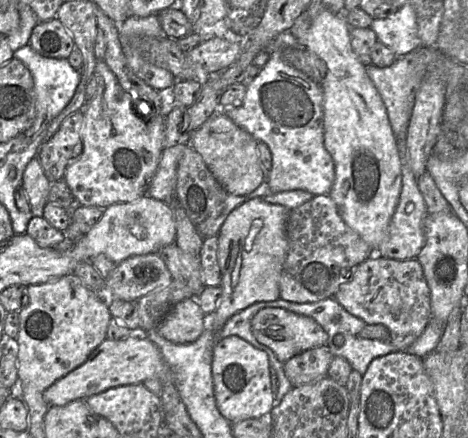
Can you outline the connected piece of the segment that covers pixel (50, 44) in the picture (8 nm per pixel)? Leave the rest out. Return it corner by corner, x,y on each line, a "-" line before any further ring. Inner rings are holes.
58,18
39,22
33,28
29,45
38,54
55,59
68,59
76,48
73,37

